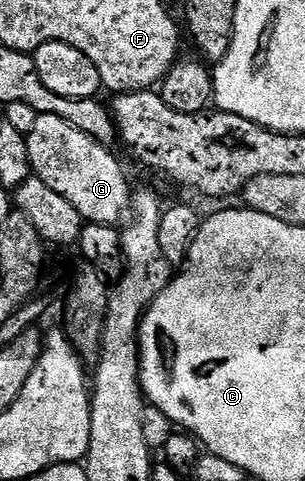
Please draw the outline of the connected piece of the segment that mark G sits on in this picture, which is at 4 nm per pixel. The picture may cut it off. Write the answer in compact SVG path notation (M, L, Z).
M47 113L38 114L32 131L26 134L26 142L31 174L68 199L82 216L83 222L117 226L118 220L131 212L130 181L107 146L72 127L72 123Z

